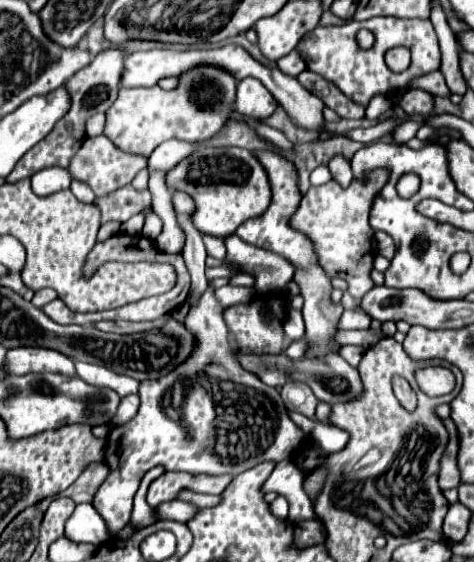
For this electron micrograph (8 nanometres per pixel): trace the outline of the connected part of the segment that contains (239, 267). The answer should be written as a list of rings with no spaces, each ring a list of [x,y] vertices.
[[[229,235],[225,241],[227,257],[223,265],[213,267],[207,275],[233,277],[235,273],[249,273],[255,279],[257,293],[275,293],[285,289],[291,281],[291,263],[275,253],[267,253],[259,247],[243,243],[237,235]]]

